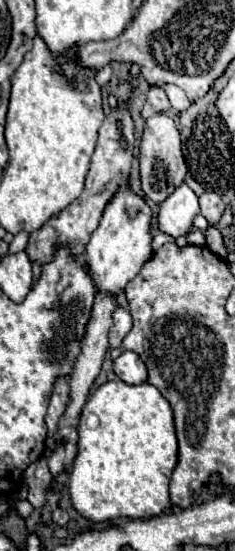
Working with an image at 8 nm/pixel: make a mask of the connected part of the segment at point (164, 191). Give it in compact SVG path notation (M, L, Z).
M159 112L147 118L139 150L141 150L139 154L141 188L145 192L145 198L155 204L161 204L179 184L183 184L183 178L187 174L187 166L185 166L185 158L181 150L181 138L179 138L179 130L173 118L167 116L165 112Z

